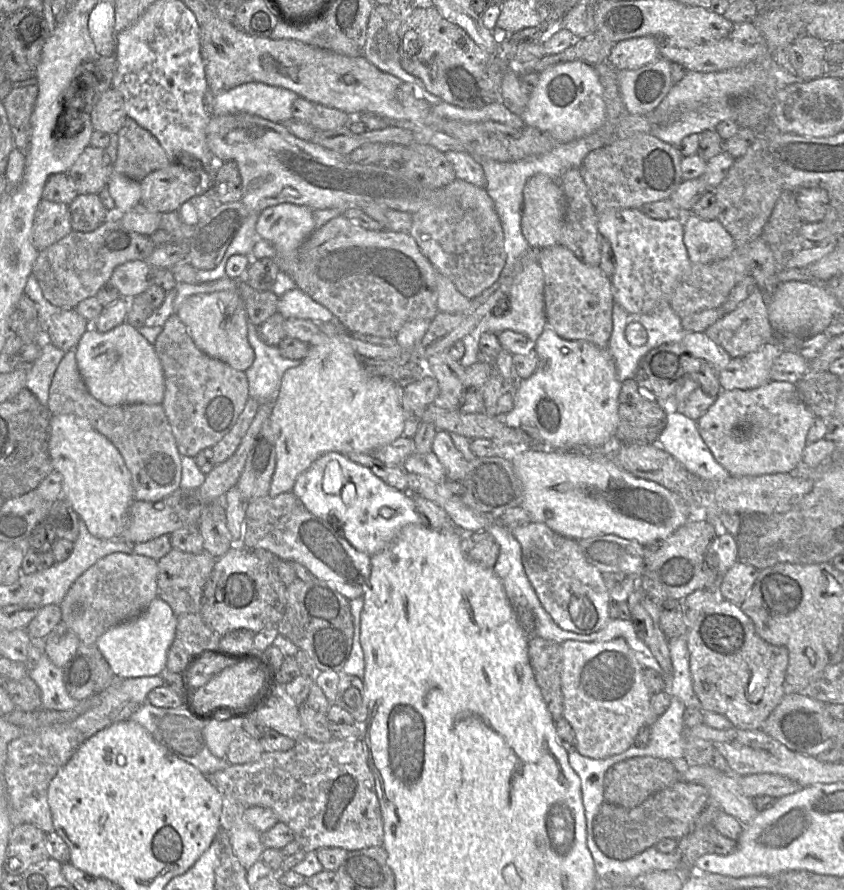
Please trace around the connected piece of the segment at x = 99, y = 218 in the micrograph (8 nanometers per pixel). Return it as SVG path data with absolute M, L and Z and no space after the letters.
M78 194L69 205L71 228L77 232L91 232L110 216L99 194Z

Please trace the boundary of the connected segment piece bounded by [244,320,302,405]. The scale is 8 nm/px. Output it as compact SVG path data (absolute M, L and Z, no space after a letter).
M248 320L248 342L254 350L252 365L244 371L248 379L249 397L260 405L273 404L278 397L281 379L287 369L298 366L302 360L291 360L281 356L277 346L264 343L258 327Z

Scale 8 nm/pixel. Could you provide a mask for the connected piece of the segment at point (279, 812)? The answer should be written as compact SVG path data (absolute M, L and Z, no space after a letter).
M304 735L295 741L295 746L287 751L264 751L256 761L230 764L207 777L227 804L239 804L245 808L271 808L279 822L285 823L292 830L294 841L305 852L336 847L349 852L382 846L383 820L365 739L347 738L318 742Z

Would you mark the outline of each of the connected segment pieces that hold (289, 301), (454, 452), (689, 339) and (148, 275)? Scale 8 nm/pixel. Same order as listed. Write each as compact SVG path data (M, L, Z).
M298 287L285 292L278 298L277 312L285 319L307 319L317 323L330 322L334 319L328 309L314 301Z
M437 431L433 439L432 451L444 466L449 480L460 482L469 472L470 462L455 447L447 431Z
M686 331L681 343L692 356L705 360L718 372L725 369L732 360L731 356L704 332Z
M145 260L128 261L114 269L109 282L122 298L132 299L154 284L155 270Z

